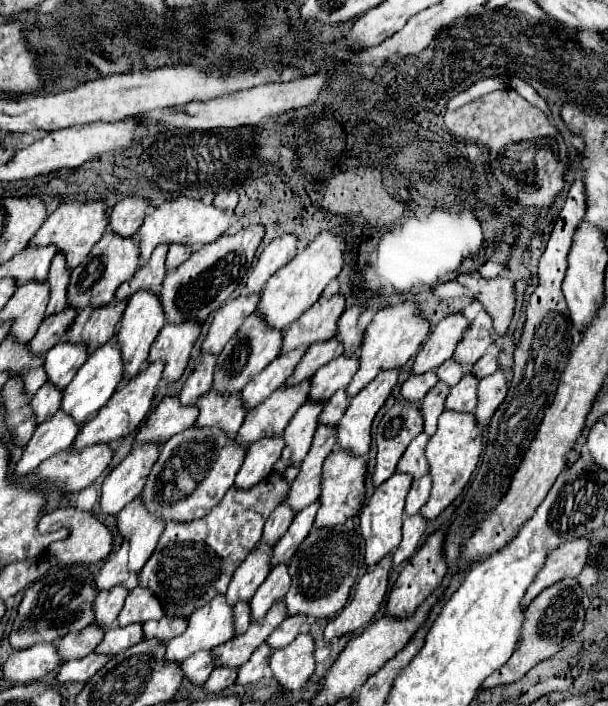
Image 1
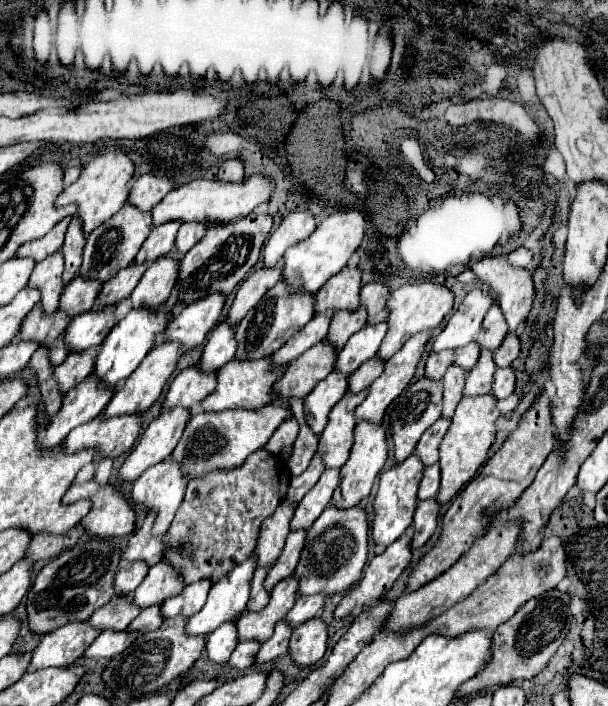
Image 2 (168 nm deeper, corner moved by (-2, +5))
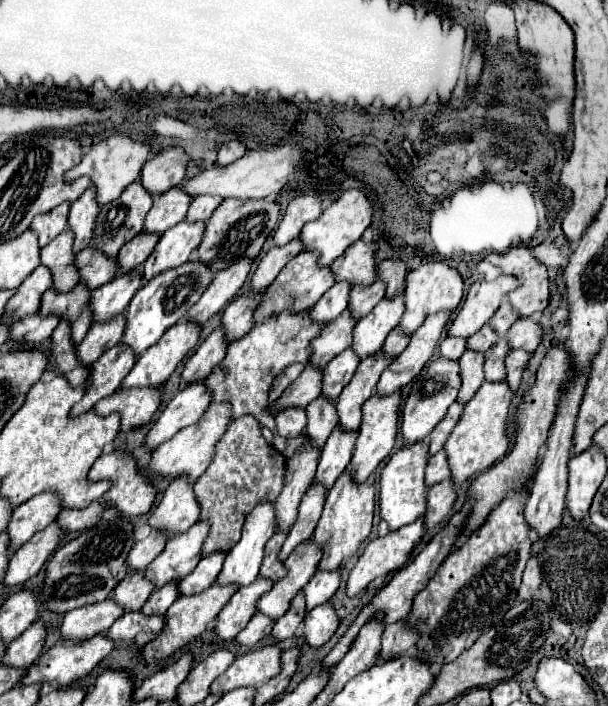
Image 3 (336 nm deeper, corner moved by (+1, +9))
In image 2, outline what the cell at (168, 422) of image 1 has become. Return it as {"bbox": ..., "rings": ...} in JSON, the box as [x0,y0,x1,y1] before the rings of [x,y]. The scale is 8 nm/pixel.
{"bbox":[163,366,215,412],"rings":[[[197,366],[185,368],[169,384],[163,410],[185,408],[191,412],[195,406],[201,404],[201,400],[205,400],[205,396],[209,396],[209,392],[213,392],[213,388],[215,374],[203,374],[197,370]]]}

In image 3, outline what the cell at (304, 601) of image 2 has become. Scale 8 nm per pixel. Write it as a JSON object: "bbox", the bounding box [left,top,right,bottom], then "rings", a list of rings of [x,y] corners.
{"bbox":[304,568,342,610],"rings":[[[338,568],[338,572],[316,572],[312,576],[312,580],[304,586],[308,610],[328,602],[336,594],[336,590],[340,588],[340,574],[342,568]]]}

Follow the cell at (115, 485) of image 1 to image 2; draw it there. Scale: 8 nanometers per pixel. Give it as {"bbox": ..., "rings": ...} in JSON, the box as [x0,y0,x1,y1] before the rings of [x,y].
{"bbox":[119,408,189,484],"rings":[[[175,408],[171,412],[161,412],[139,436],[137,444],[133,446],[131,454],[119,468],[119,482],[133,484],[137,476],[141,476],[153,464],[165,460],[173,448],[177,446],[183,428],[189,420],[189,412],[183,408]]]}

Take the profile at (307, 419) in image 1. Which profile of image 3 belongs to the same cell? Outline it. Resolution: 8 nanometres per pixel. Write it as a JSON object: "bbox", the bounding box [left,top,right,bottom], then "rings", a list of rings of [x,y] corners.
{"bbox":[322,348,360,398],"rings":[[[346,348],[340,352],[334,360],[330,360],[324,368],[324,386],[322,386],[322,396],[326,398],[338,398],[344,386],[352,380],[356,368],[360,364],[360,358],[354,354],[354,350]]]}

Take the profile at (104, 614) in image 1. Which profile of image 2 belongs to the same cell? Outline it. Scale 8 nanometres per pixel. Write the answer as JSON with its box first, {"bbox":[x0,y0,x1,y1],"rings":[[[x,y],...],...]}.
{"bbox":[115,562,147,596],"rings":[[[123,562],[121,568],[115,574],[115,592],[117,592],[117,596],[129,596],[141,584],[145,574],[147,574],[147,566],[143,562],[139,562],[139,564]]]}

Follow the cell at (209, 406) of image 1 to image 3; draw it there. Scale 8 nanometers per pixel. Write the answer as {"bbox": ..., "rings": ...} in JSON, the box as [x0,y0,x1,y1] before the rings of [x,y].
{"bbox":[206,312,322,453],"rings":[[[282,312],[282,316],[274,316],[274,320],[266,320],[266,324],[256,324],[246,336],[234,340],[226,358],[206,378],[206,386],[212,390],[214,402],[230,402],[234,418],[252,414],[262,420],[262,424],[272,430],[273,446],[281,453],[287,446],[287,440],[277,433],[274,416],[268,408],[268,392],[274,382],[274,372],[282,372],[294,362],[306,364],[310,360],[310,342],[318,332],[322,332],[322,328],[318,328],[318,324],[310,324],[310,320],[306,320],[306,312],[300,312],[298,316]]]}

